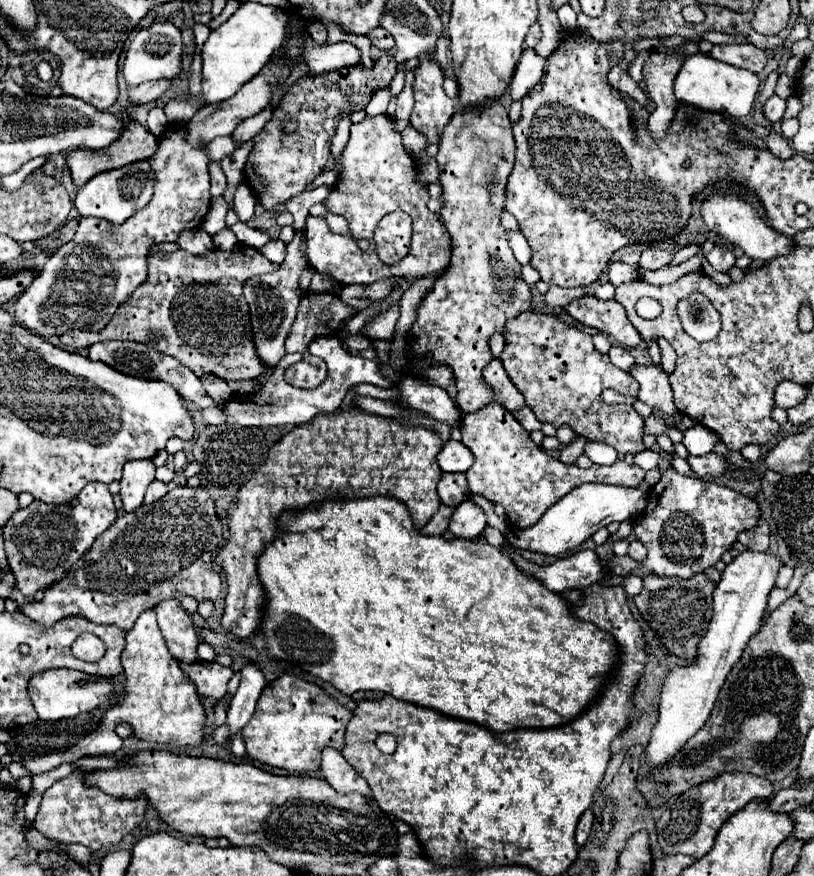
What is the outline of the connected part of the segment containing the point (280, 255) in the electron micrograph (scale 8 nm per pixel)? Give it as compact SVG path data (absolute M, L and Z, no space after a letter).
M275 238L271 242L267 242L263 248L261 248L261 254L271 260L271 262L283 262L285 260L285 254L287 254L287 244L281 240L281 238Z

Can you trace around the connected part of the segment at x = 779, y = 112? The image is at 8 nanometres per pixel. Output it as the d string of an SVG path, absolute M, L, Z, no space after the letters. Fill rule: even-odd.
M773 94L773 96L765 102L763 108L765 108L765 116L767 116L771 122L777 122L777 120L781 120L783 114L785 114L785 100L779 98L777 94Z

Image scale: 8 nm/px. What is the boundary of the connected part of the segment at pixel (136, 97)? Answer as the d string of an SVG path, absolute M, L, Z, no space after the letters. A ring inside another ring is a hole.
M155 80L155 82L145 82L135 88L129 88L129 100L133 104L145 104L145 102L155 102L161 98L167 90L171 88L171 80Z

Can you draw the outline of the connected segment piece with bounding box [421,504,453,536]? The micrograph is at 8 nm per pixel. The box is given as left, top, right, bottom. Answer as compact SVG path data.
M441 504L441 508L437 510L437 514L435 514L435 516L421 528L421 532L431 534L431 536L443 534L443 532L447 530L447 524L449 524L449 520L451 520L451 514L453 514L453 508Z

